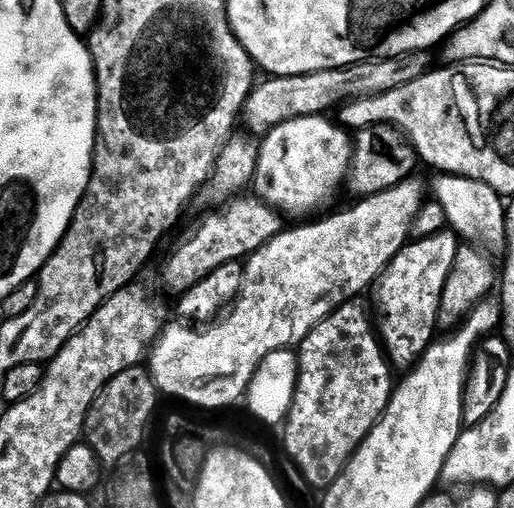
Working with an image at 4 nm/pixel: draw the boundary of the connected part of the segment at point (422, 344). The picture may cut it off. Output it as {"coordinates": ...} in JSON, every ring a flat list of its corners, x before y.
{"coordinates":[[448,228,429,238,417,237,399,250,371,287,370,310,374,315,374,326,382,350,395,369,397,366,403,372,411,371,424,351,433,345,432,332,438,328,440,296,446,276,450,268,454,268,457,249,457,235]]}

